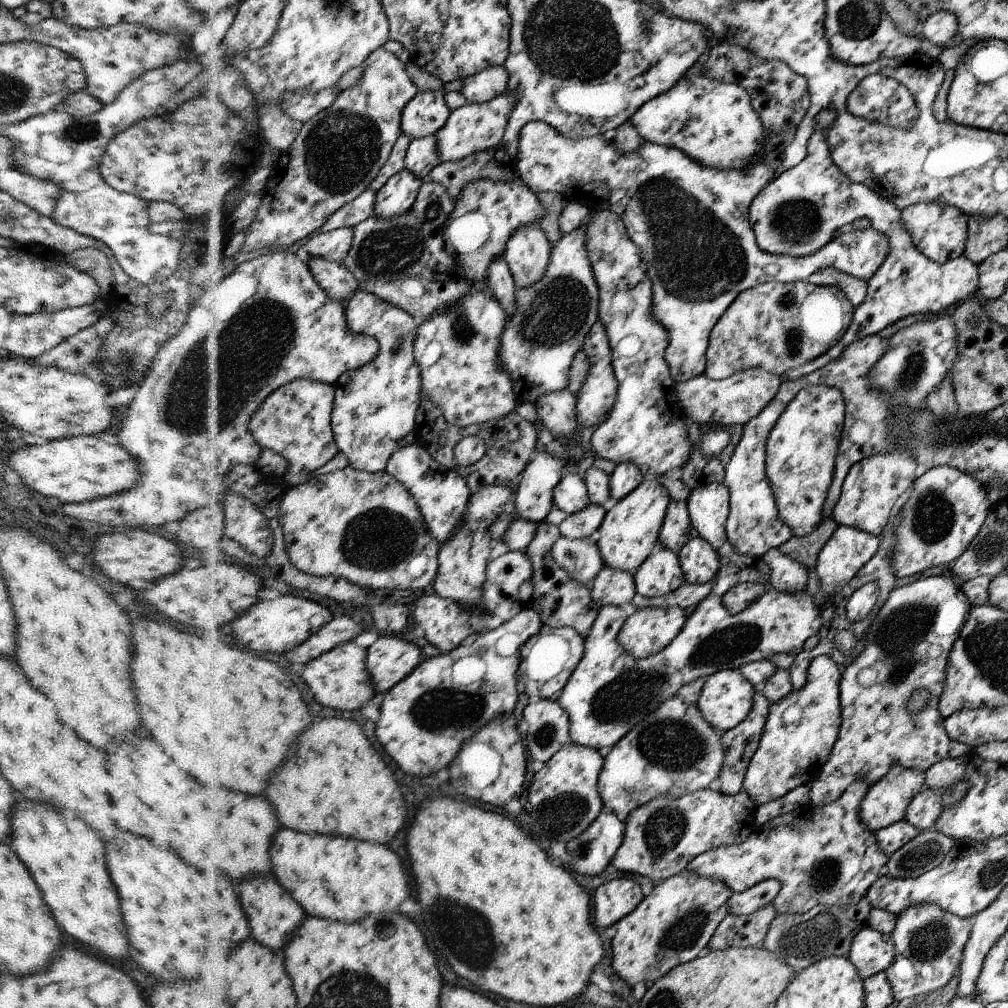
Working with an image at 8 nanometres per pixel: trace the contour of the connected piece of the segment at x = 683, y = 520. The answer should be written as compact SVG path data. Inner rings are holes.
M671 501L659 532L658 547L670 549L678 554L687 544L690 536L691 517L686 501Z

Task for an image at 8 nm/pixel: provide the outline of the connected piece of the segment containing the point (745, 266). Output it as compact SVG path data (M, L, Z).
M532 121L520 132L516 159L519 177L532 192L557 192L567 201L583 204L594 212L606 208L619 213L626 222L631 239L642 249L642 261L651 277L653 315L670 334L666 359L676 383L694 379L705 371L711 330L741 292L772 280L781 283L804 281L813 272L830 266L868 282L888 254L888 242L881 232L874 230L874 226L864 230L849 229L824 248L805 257L764 252L749 224L748 209L758 192L776 178L772 178L776 158L752 160L741 169L711 169L677 148L648 141L639 151L622 155L614 138L604 140L603 135L579 139L565 137L544 121Z

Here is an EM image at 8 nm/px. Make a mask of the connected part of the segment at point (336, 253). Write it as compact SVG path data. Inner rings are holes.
M346 227L314 236L306 247L311 258L323 258L344 265L354 243L355 228Z

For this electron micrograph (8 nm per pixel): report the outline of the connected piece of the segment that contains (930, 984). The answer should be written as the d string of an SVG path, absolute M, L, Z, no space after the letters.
M920 903L897 915L891 932L895 943L895 962L885 971L895 1000L920 999L944 988L963 962L963 952L970 939L974 917L960 918L938 904Z

